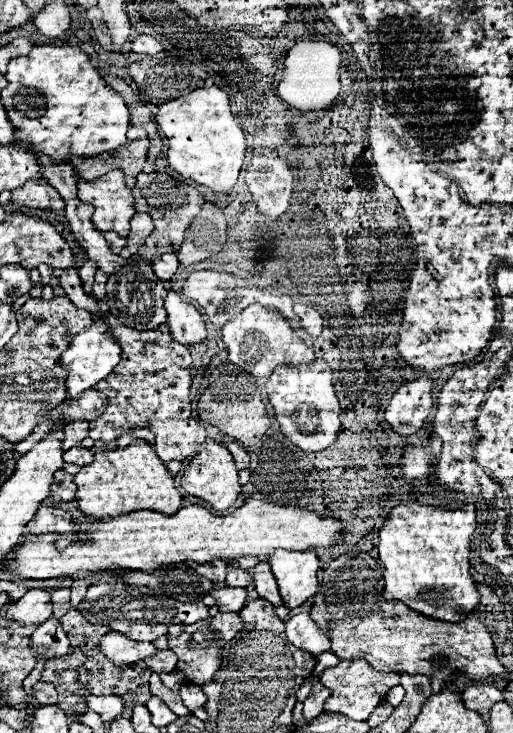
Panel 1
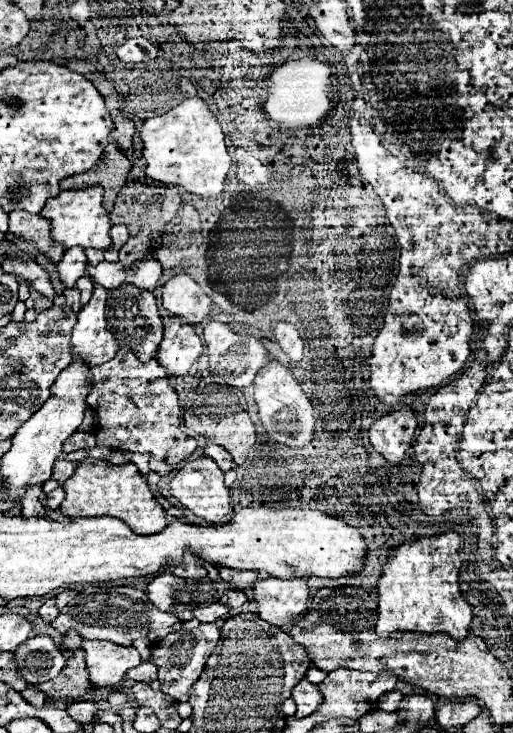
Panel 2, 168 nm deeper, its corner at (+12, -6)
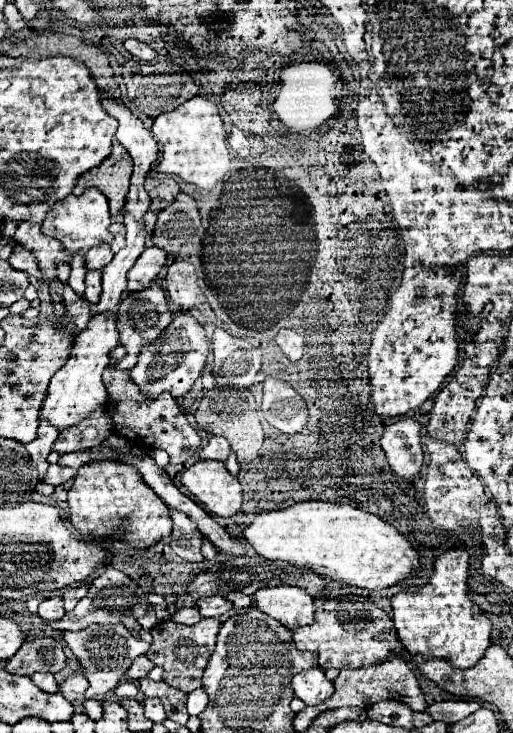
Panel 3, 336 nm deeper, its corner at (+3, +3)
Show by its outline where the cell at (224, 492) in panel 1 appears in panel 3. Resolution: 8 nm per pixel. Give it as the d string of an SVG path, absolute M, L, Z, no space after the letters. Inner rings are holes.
M199 460L181 474L181 484L211 514L233 516L241 510L241 484L229 474L225 462Z

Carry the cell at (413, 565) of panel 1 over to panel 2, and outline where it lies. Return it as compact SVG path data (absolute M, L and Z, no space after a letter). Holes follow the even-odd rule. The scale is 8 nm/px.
M448 531L436 537L426 537L416 543L400 545L392 551L378 585L380 603L376 631L380 635L396 631L416 631L448 633L456 641L468 637L472 607L464 601L458 587L458 571L462 565L458 557L458 547L458 533Z

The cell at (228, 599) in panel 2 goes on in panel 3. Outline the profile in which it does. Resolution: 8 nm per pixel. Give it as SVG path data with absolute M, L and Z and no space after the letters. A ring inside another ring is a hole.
M239 590L229 592L229 594L227 594L227 598L233 602L233 606L235 606L235 608L249 608L249 606L253 604L253 600L251 600L247 594L239 592Z

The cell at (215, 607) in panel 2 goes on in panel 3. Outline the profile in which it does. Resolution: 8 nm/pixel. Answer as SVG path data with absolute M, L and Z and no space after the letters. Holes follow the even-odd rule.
M209 596L209 598L199 598L197 600L199 612L205 618L219 618L225 612L229 612L233 608L233 604L225 598L225 596Z

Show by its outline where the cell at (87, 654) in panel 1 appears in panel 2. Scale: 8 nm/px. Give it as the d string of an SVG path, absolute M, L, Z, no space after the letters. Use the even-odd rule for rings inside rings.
M68 645L68 651L70 655L66 667L60 671L60 675L48 683L42 683L42 685L36 685L40 687L48 697L66 697L70 701L78 701L84 697L86 691L90 691L90 683L88 683L88 671L84 667L84 651L80 649L72 649Z

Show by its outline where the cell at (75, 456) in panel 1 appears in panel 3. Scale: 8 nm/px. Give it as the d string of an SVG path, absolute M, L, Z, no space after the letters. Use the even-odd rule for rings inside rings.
M51 464L49 470L47 470L47 476L45 476L45 482L47 482L47 484L53 484L53 486L59 486L59 484L67 482L69 478L73 478L75 472L77 472L77 470L73 470L71 466Z

